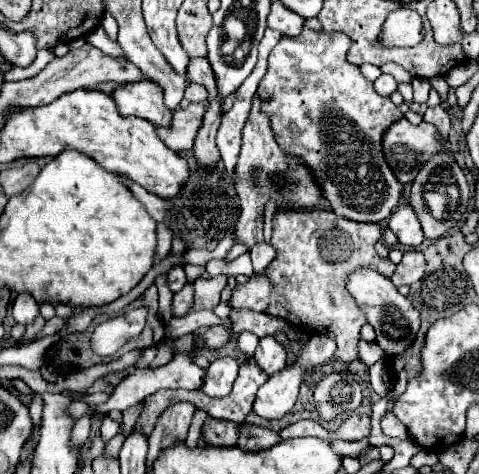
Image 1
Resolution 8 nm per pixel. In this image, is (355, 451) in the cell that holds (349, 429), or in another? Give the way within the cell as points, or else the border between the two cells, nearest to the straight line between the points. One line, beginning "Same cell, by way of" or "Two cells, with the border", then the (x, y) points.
Two cells, with the border (329, 441), (343, 440), (348, 442), (355, 442), (367, 438)

